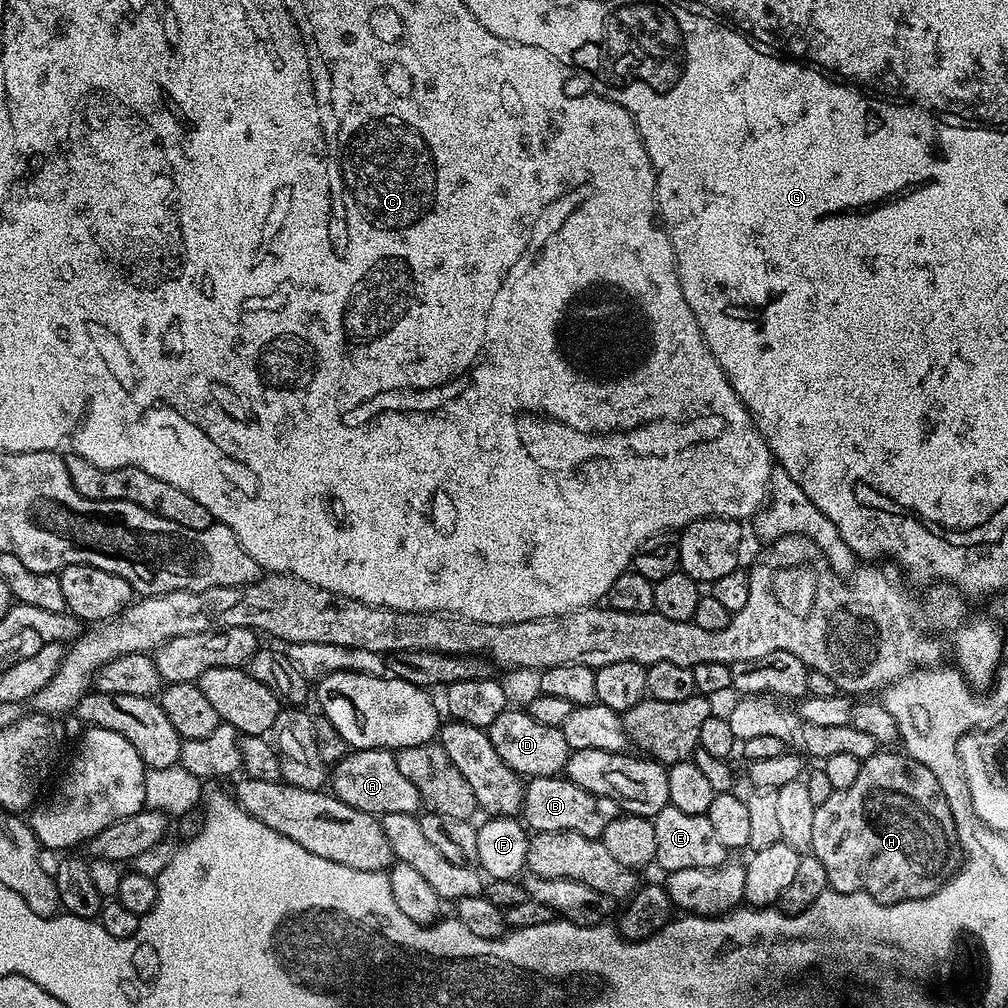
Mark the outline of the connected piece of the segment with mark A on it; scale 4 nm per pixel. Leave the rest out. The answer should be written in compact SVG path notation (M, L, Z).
M362 748L349 751L330 772L330 792L342 802L363 812L383 814L386 812L421 811L422 805L414 782L409 782L398 770L398 762L391 751L383 748Z

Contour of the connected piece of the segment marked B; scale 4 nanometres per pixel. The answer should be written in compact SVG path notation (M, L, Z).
M563 775L533 776L524 784L522 820L533 833L566 830L600 838L617 814L617 801L594 794Z

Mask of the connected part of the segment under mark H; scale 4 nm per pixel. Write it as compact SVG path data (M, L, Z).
M877 750L870 758L863 760L858 770L858 778L854 778L854 782L850 782L850 786L835 789L830 794L830 798L826 798L826 802L817 804L814 810L814 834L812 835L810 852L811 855L818 858L818 862L822 862L822 866L826 866L826 878L835 891L863 890L878 900L895 902L917 896L929 896L932 892L943 888L956 875L962 863L962 832L956 829L956 820L952 817L947 802L940 797L941 777L930 774L930 770L926 766L922 766L922 762L918 762L913 756L907 755L903 751L888 751L892 750Z

